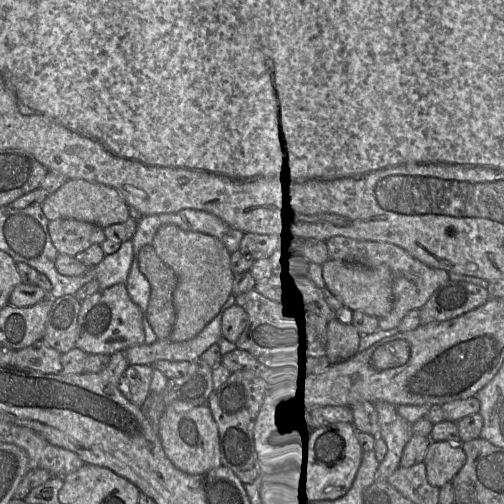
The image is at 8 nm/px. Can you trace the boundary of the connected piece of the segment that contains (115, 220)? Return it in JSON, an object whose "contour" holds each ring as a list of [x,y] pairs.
{"contour":[[[67,179],[56,192],[46,197],[41,208],[49,221],[75,219],[100,228],[123,223],[130,218],[129,206],[116,189],[83,179]]]}

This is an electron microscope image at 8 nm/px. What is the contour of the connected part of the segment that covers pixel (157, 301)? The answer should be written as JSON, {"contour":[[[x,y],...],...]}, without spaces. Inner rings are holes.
{"contour":[[[151,245],[142,247],[136,258],[138,267],[151,288],[146,318],[158,339],[166,340],[175,322],[173,292],[176,286],[176,275],[157,256]]]}

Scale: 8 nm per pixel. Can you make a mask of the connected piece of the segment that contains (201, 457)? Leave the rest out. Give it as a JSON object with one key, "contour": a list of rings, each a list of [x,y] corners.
{"contour":[[[173,402],[160,418],[157,435],[168,459],[184,473],[200,475],[222,465],[218,428],[207,405]]]}

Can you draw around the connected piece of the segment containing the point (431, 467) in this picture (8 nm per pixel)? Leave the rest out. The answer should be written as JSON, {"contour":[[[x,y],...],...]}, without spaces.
{"contour":[[[448,441],[431,442],[424,459],[428,481],[439,488],[452,482],[466,459],[461,444]]]}

